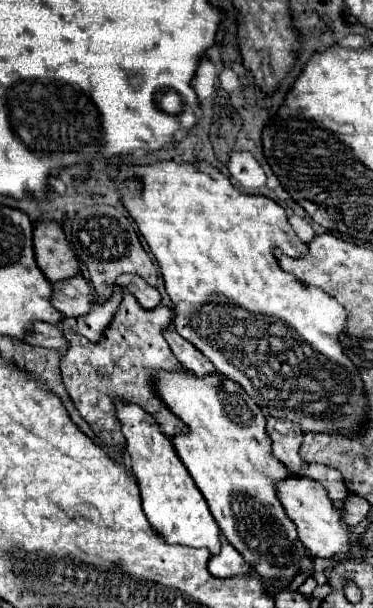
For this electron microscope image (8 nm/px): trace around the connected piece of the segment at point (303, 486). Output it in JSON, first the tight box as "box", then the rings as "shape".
{"box":[275,476,351,558],"shape":[[[287,476],[285,480],[277,482],[275,488],[277,488],[277,498],[283,504],[283,510],[287,518],[295,524],[297,538],[303,542],[309,556],[331,558],[333,554],[351,550],[351,538],[347,532],[349,526],[341,522],[341,510],[333,508],[325,488],[319,482],[307,476]]]}

